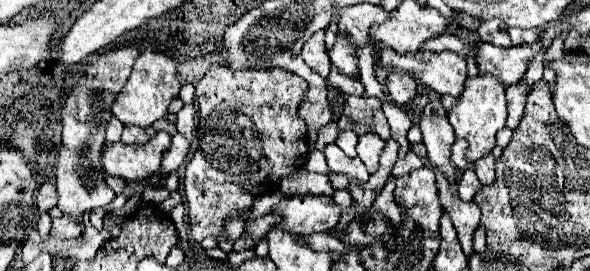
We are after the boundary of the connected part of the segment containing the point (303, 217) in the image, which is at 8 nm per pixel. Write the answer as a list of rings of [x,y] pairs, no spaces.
[[[296,195],[274,205],[276,213],[282,215],[282,229],[290,229],[296,235],[322,233],[334,227],[340,219],[340,207],[328,201],[326,195]]]

